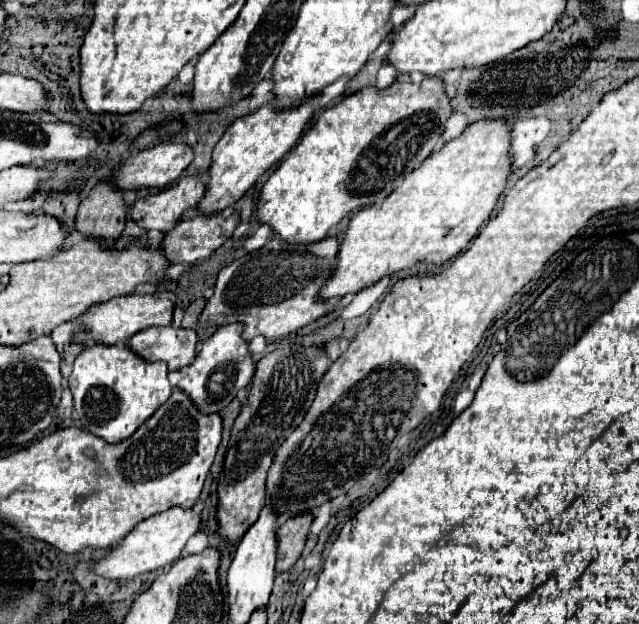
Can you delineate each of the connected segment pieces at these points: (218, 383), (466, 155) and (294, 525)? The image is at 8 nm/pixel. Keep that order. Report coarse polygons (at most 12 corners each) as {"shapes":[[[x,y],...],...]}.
{"shapes":[[[243,324],[219,326],[177,388],[219,412],[255,376]],[[469,124],[359,210],[321,298],[465,250],[513,172]],[[297,514],[279,528],[277,572],[301,556],[313,514]]]}

